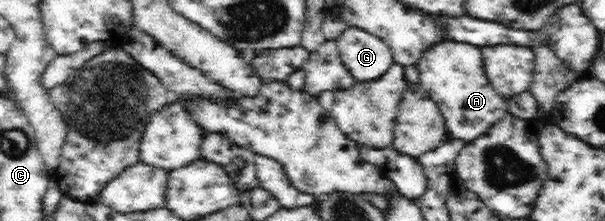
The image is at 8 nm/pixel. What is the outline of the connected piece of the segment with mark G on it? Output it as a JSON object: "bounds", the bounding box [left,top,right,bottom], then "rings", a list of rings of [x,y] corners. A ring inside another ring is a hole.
{"bounds":[334,26,394,82],"rings":[[[347,26],[334,43],[337,45],[340,60],[356,82],[372,81],[394,64],[387,43],[377,35],[356,26]]]}

